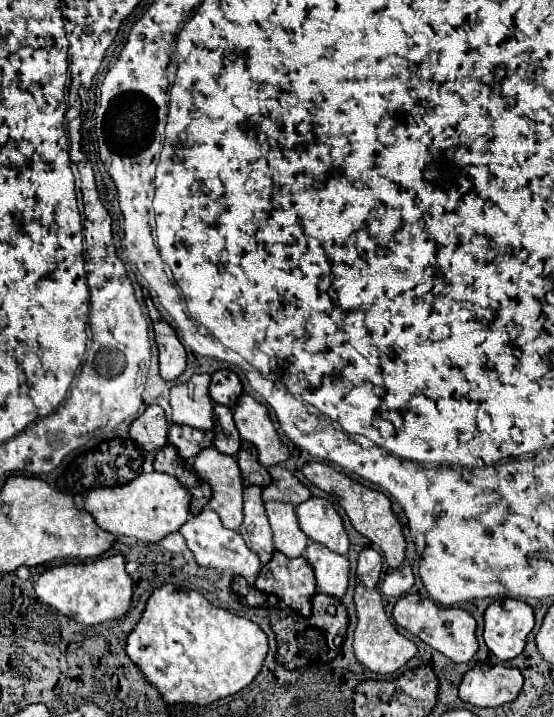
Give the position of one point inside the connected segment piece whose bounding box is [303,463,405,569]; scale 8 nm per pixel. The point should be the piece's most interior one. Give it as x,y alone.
370,512

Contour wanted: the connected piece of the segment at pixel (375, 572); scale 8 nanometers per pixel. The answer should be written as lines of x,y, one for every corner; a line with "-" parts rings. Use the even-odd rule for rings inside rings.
363,549
359,553
357,587
355,587
355,607
357,607
359,623
357,623
357,629
355,629
353,649
355,649
357,661
363,663
369,671
373,671
373,673
395,673
417,653
417,647
415,647
413,641
409,641
407,637
403,637
401,633
395,631
395,627
391,625
391,621
387,619
387,615
383,611
381,593
377,589
379,575
381,575
381,565
383,565
381,555
375,549

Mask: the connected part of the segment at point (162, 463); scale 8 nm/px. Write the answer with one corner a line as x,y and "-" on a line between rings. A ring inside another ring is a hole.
165,445
163,449
159,449
155,457
155,471
177,477
179,473
183,473
183,469
187,469
187,463
177,455
177,449
173,445

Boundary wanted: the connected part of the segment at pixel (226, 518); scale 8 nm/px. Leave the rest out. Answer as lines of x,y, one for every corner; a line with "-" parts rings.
215,447
203,449
195,461
193,469
197,477
211,485
209,507
217,511
227,529
239,529
243,523
243,479
237,467
237,457
221,455

